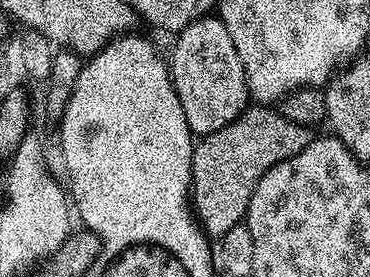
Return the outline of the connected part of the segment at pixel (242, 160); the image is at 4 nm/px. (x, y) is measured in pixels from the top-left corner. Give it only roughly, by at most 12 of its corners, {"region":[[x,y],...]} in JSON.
{"region":[[250,104],[193,148],[191,209],[210,239],[315,134]]}

